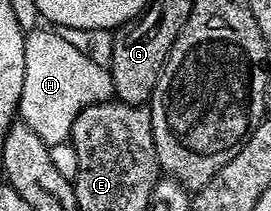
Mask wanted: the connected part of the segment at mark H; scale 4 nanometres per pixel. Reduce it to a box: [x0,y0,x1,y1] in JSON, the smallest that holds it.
[17,27,114,146]

